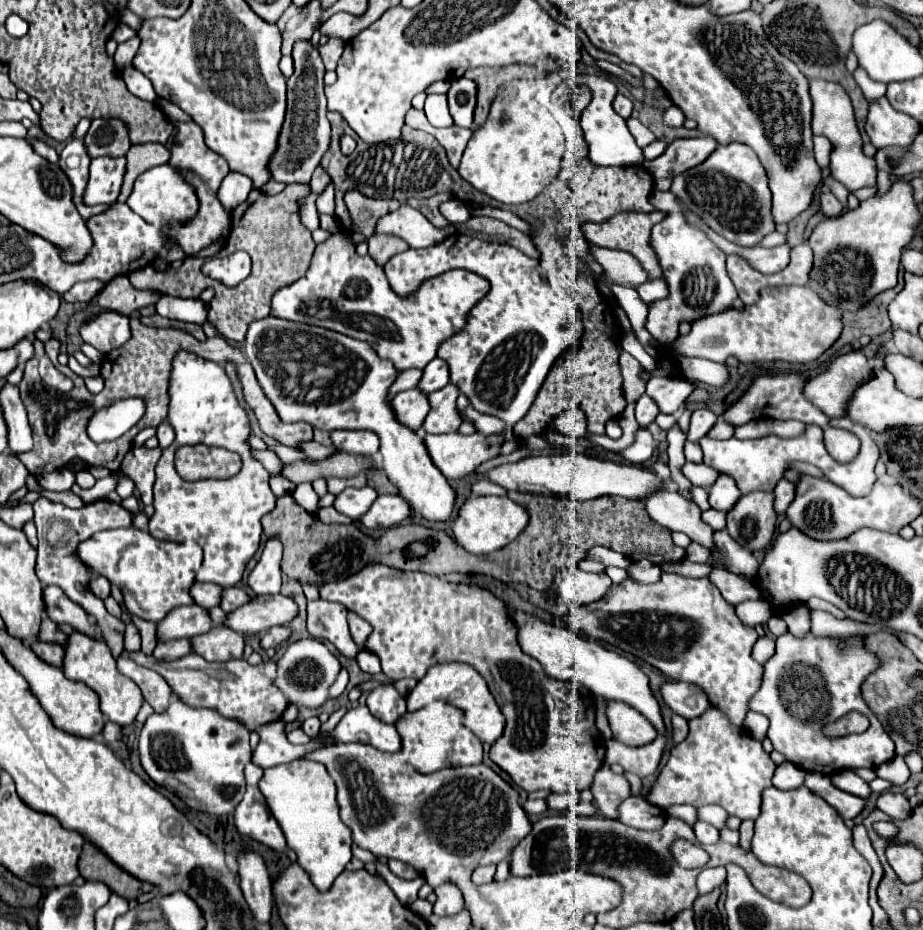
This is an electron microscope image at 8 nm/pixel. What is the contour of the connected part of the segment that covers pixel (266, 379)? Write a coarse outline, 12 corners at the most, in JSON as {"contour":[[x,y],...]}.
{"contour":[[275,316],[245,354],[285,422],[371,430],[381,468],[431,522],[455,492],[387,394],[371,344]]}

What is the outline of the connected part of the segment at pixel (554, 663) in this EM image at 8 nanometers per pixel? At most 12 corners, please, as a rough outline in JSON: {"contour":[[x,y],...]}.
{"contour":[[519,612],[519,644],[555,680],[639,710],[665,736],[649,678],[595,640]]}

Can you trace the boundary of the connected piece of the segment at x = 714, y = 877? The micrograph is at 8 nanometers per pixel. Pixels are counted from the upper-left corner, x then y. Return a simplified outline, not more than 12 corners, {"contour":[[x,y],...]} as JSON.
{"contour":[[723,866],[704,868],[697,877],[698,894],[720,887],[726,880]]}

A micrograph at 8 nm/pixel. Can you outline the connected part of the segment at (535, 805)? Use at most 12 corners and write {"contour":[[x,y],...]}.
{"contour":[[525,800],[523,810],[527,814],[547,812],[545,800]]}

